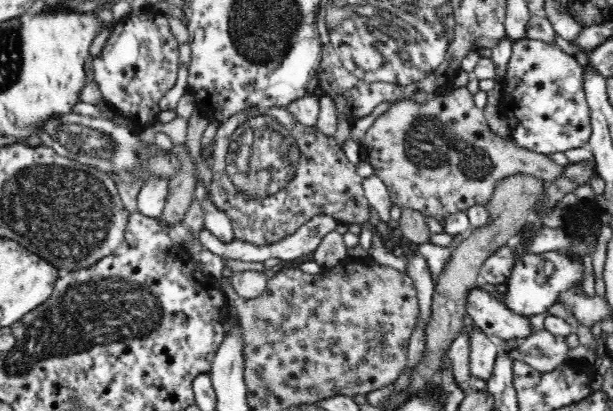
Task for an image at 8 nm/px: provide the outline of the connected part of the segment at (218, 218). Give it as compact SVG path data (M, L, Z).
M200 179L195 184L195 198L199 202L201 212L203 212L204 226L207 227L221 242L229 244L235 239L231 217L225 210L219 208L208 195L205 182Z

